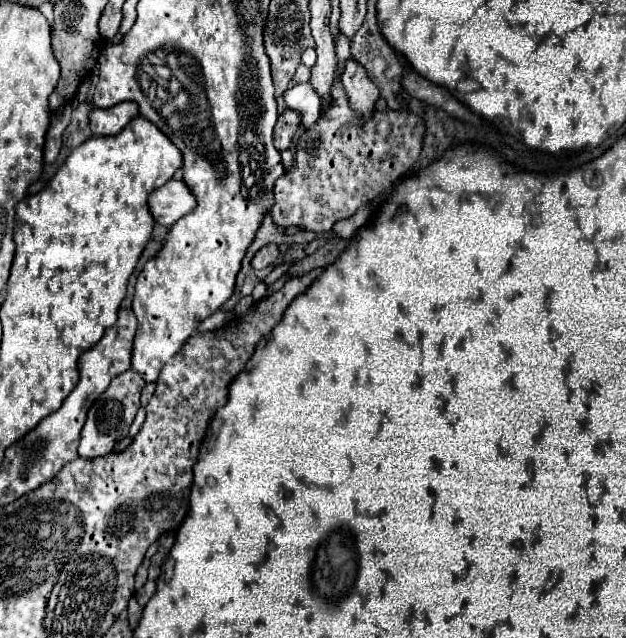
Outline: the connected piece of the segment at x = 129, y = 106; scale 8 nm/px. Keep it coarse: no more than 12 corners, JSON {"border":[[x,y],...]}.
{"border":[[136,102],[94,108],[94,136],[116,136],[136,116]]}

